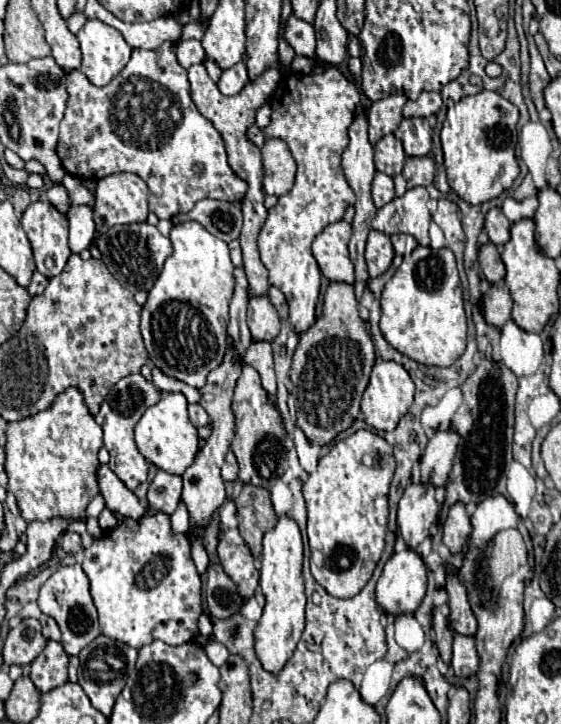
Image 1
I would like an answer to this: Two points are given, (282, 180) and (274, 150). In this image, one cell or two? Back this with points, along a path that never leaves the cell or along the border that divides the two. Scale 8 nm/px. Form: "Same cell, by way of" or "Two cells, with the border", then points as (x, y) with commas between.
Same cell, by way of (274, 167)

